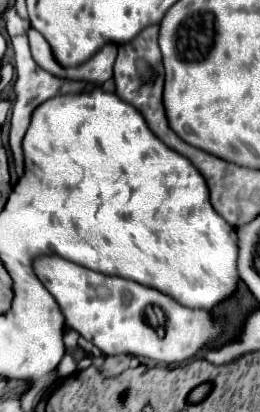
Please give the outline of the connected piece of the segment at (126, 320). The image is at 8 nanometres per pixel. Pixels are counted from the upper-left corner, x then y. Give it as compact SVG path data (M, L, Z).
M56 255L38 257L34 261L34 273L60 305L66 327L78 331L106 357L134 355L164 365L182 363L194 357L222 329L206 311L182 307L170 295L130 279L108 275L108 293L102 293L106 291L104 273L90 271Z

